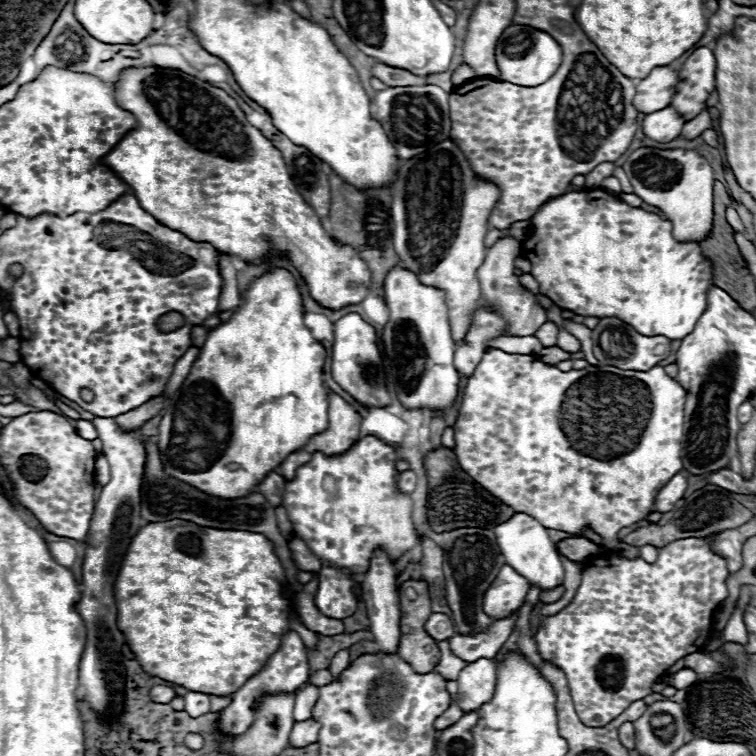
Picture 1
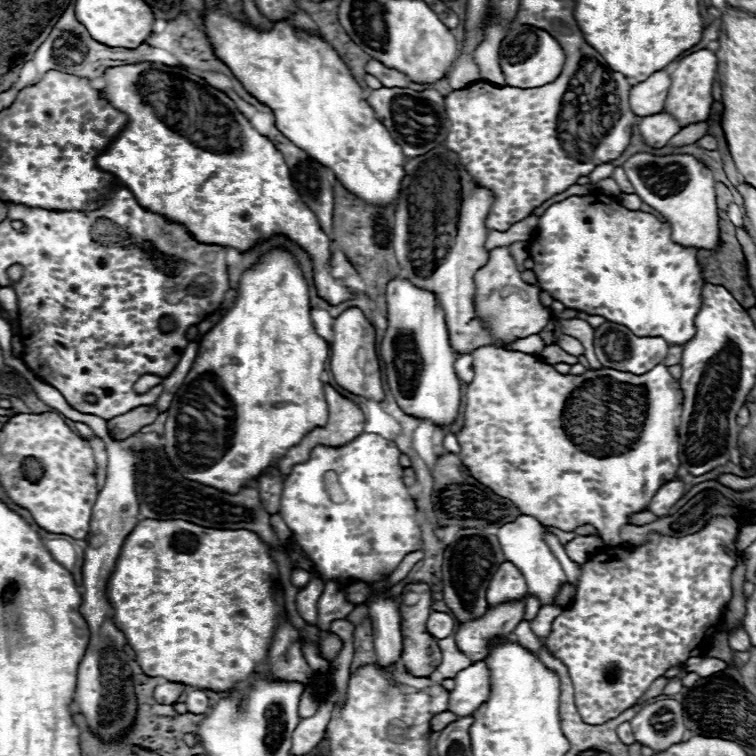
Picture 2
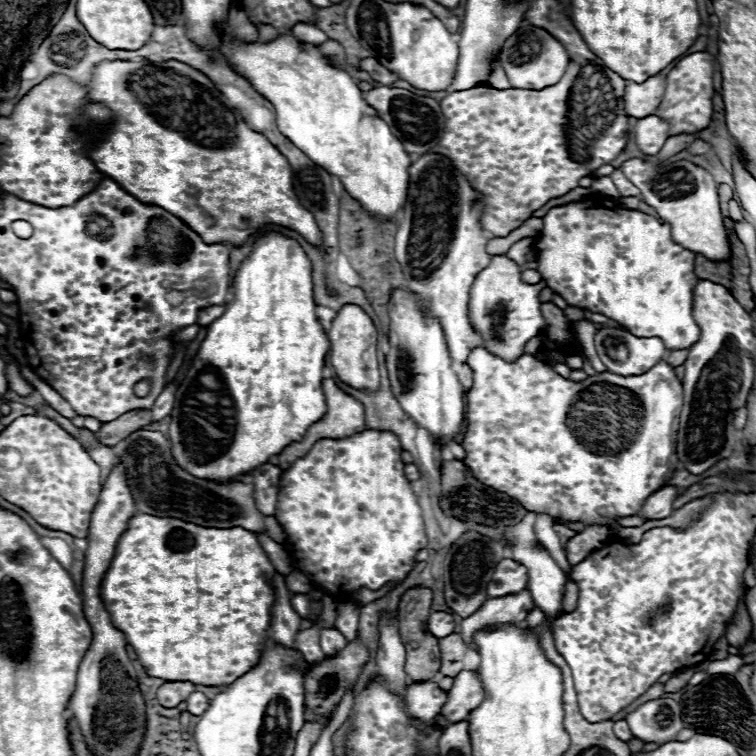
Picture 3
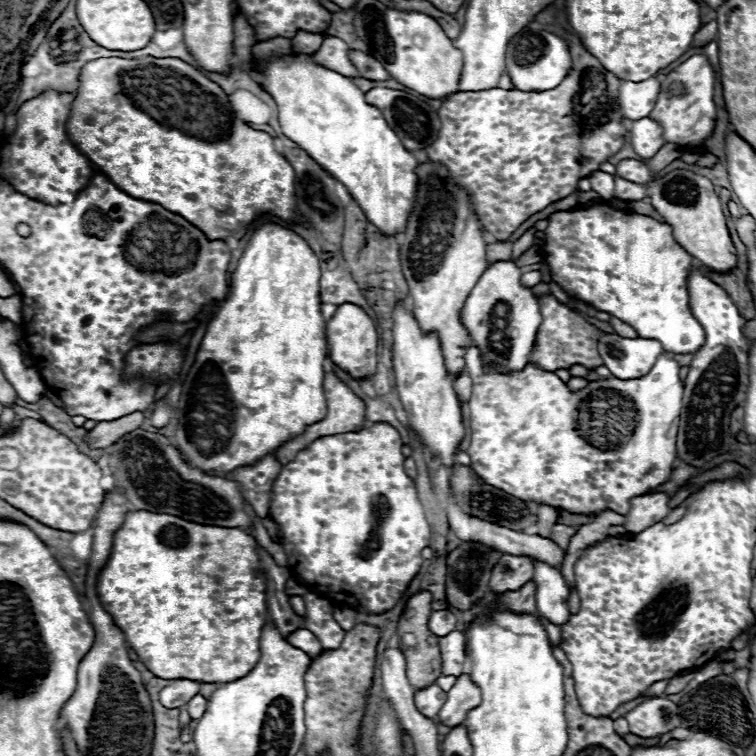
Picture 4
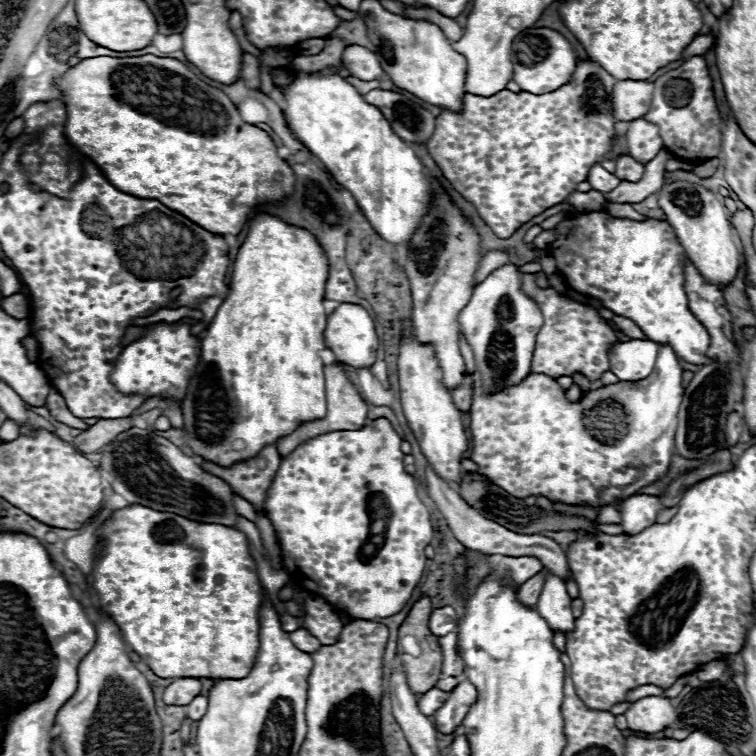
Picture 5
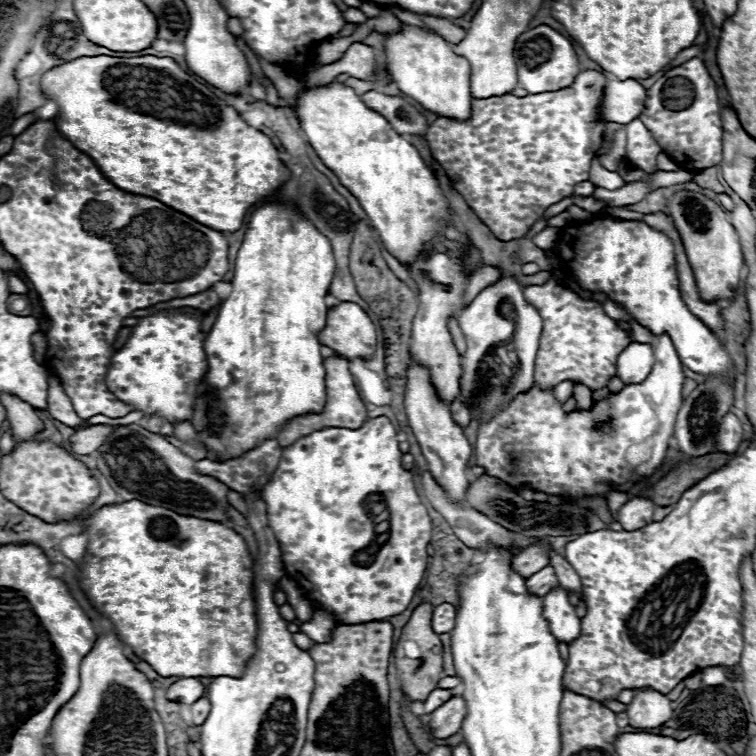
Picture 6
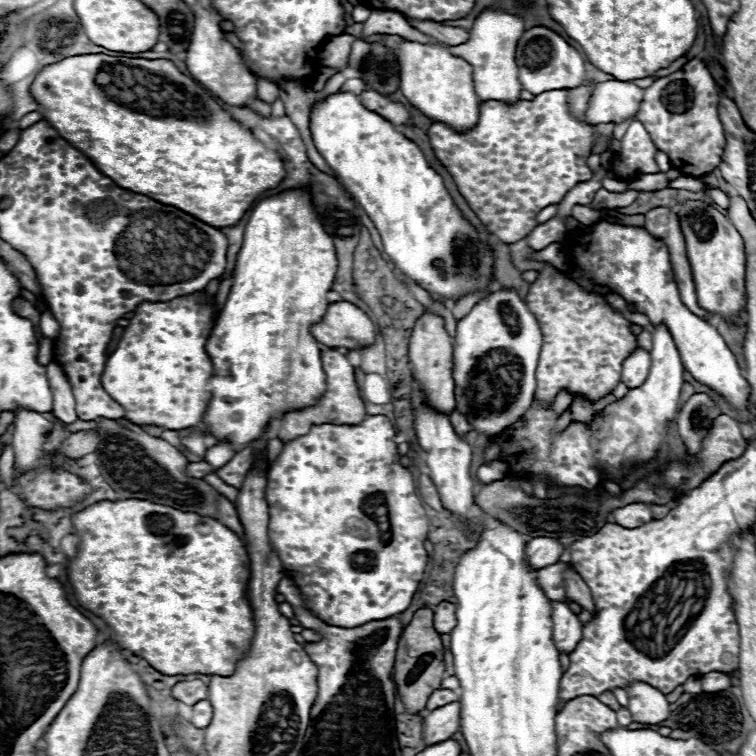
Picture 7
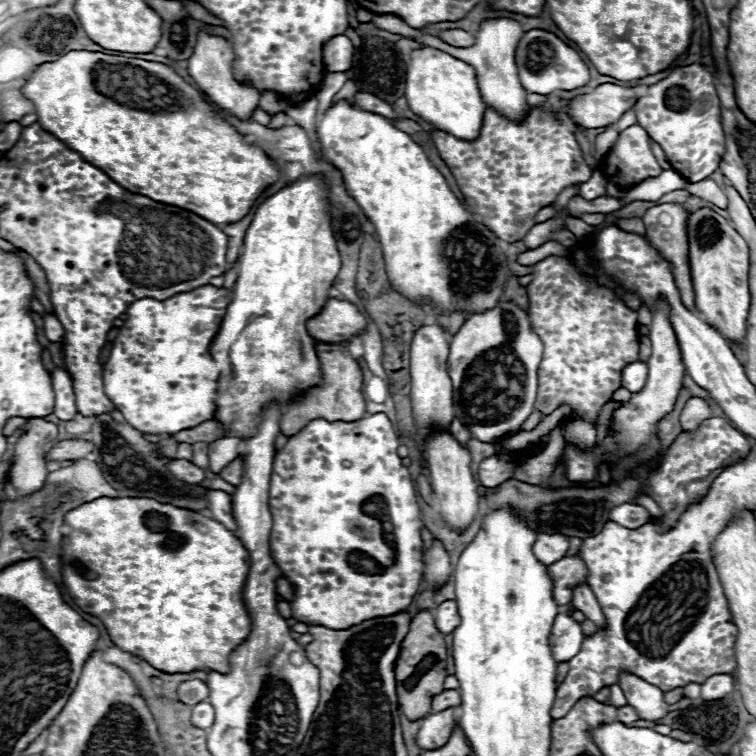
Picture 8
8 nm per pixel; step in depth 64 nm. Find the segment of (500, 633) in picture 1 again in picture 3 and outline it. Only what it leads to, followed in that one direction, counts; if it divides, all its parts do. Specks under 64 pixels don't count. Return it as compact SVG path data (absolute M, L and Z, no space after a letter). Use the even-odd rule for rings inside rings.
M528 588L518 594L508 594L502 598L490 598L484 606L460 622L460 636L466 644L474 646L472 634L482 628L500 626L500 622L522 622L534 608L534 600Z

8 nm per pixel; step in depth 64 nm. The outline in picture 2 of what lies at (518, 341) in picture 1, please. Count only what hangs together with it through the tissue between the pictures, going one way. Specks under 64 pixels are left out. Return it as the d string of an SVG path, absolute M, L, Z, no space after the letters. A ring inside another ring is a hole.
M444 146L410 158L404 170L406 176L400 190L400 202L396 204L392 238L402 274L414 286L438 296L450 346L456 354L488 346L492 344L492 336L476 320L472 298L474 274L488 262L488 250L484 248L488 228L484 220L492 206L492 192L476 186L470 174L460 166L456 154ZM532 334L528 338L522 338L520 342L514 342L512 344L512 350L518 350L518 352L524 352L524 354L540 354L540 350L544 348L544 340L538 336L538 334Z

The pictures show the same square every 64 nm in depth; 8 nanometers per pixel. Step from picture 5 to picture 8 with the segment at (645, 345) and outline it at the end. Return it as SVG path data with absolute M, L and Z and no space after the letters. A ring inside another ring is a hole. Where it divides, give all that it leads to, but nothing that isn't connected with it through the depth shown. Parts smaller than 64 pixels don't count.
M632 362L622 370L622 386L630 390L632 394L640 392L646 384L646 374L648 374L648 364L644 362Z

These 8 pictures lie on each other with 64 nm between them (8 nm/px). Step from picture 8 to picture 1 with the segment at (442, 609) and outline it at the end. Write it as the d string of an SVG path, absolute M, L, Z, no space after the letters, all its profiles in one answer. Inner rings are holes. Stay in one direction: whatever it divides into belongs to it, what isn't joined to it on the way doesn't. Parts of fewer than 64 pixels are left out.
M432 612L430 618L426 620L426 632L434 638L434 640L446 640L454 636L454 624L446 614L440 612Z

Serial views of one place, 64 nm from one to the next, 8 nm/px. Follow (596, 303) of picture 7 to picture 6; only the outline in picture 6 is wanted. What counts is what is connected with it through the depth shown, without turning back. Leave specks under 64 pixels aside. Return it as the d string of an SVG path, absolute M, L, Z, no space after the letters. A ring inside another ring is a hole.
M548 278L544 284L524 288L524 298L538 310L544 322L534 370L536 384L552 390L556 384L570 380L572 384L580 382L590 390L606 388L610 378L616 376L616 360L620 352L632 342L630 334L620 326L620 322L610 318L602 310L600 302L580 298L554 278Z

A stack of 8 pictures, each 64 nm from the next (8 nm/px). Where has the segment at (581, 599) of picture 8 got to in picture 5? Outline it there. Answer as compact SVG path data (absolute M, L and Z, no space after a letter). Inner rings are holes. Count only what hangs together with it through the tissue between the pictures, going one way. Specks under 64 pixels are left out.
M426 468L426 484L428 484L428 496L434 500L436 508L442 512L442 516L448 520L448 526L454 532L456 540L462 542L466 548L478 550L478 552L484 552L484 554L504 554L504 556L536 554L536 558L540 558L540 562L544 562L544 566L548 570L552 570L552 574L556 574L558 578L568 580L568 576L572 574L570 566L566 562L566 552L562 552L562 548L554 540L550 540L550 538L546 538L542 534L532 534L532 536L528 536L528 534L516 534L516 532L504 528L504 526L500 526L500 524L484 518L474 508L470 508L460 498L460 494L454 488L450 488L446 482L442 482L432 472L432 468Z

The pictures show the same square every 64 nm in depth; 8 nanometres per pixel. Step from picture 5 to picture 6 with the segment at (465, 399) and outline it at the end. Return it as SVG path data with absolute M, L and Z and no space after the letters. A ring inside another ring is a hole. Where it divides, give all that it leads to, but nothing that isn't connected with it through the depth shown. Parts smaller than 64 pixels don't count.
M454 400L454 402L450 404L450 410L452 410L452 418L454 418L454 422L456 422L458 426L466 428L466 426L470 424L470 420L472 420L472 412L470 412L460 400Z

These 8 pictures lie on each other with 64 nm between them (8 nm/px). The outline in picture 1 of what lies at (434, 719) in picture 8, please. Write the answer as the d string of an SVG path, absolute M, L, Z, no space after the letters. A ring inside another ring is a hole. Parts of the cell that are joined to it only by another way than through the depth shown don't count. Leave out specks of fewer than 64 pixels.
M480 658L470 662L458 674L458 698L456 704L462 712L478 710L484 702L488 702L494 694L496 686L496 664L488 658Z

